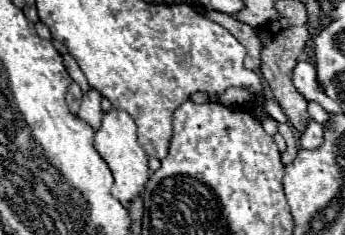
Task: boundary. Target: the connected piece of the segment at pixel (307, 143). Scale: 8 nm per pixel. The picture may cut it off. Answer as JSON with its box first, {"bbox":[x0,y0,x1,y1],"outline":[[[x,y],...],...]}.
{"bbox":[301,121,323,149],"outline":[[[309,121],[305,133],[301,135],[301,147],[303,149],[319,149],[323,145],[323,127],[315,121]]]}

